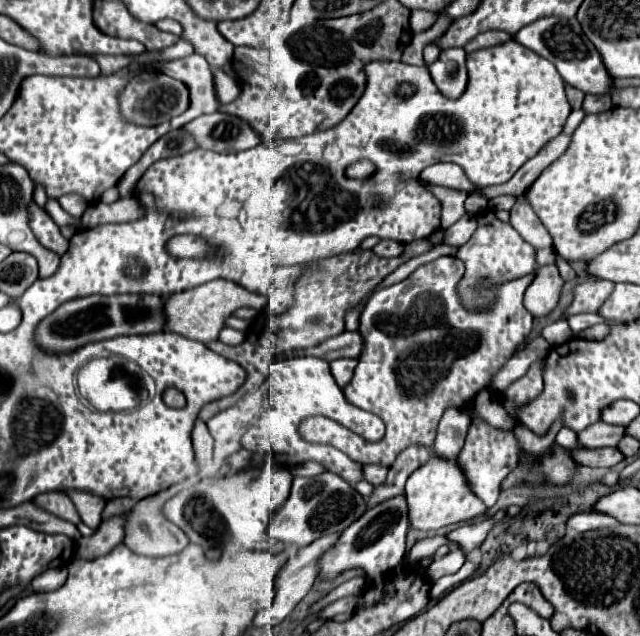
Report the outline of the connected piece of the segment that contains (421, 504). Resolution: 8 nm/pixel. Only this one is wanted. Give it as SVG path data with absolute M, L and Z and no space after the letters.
M432 454L430 462L424 464L424 468L412 472L406 482L404 496L408 502L408 522L412 530L438 530L442 526L482 516L488 510L484 504L480 504L480 500L476 500L476 496L472 496L468 484L464 484L464 476L460 476L456 460L436 458L436 454Z

